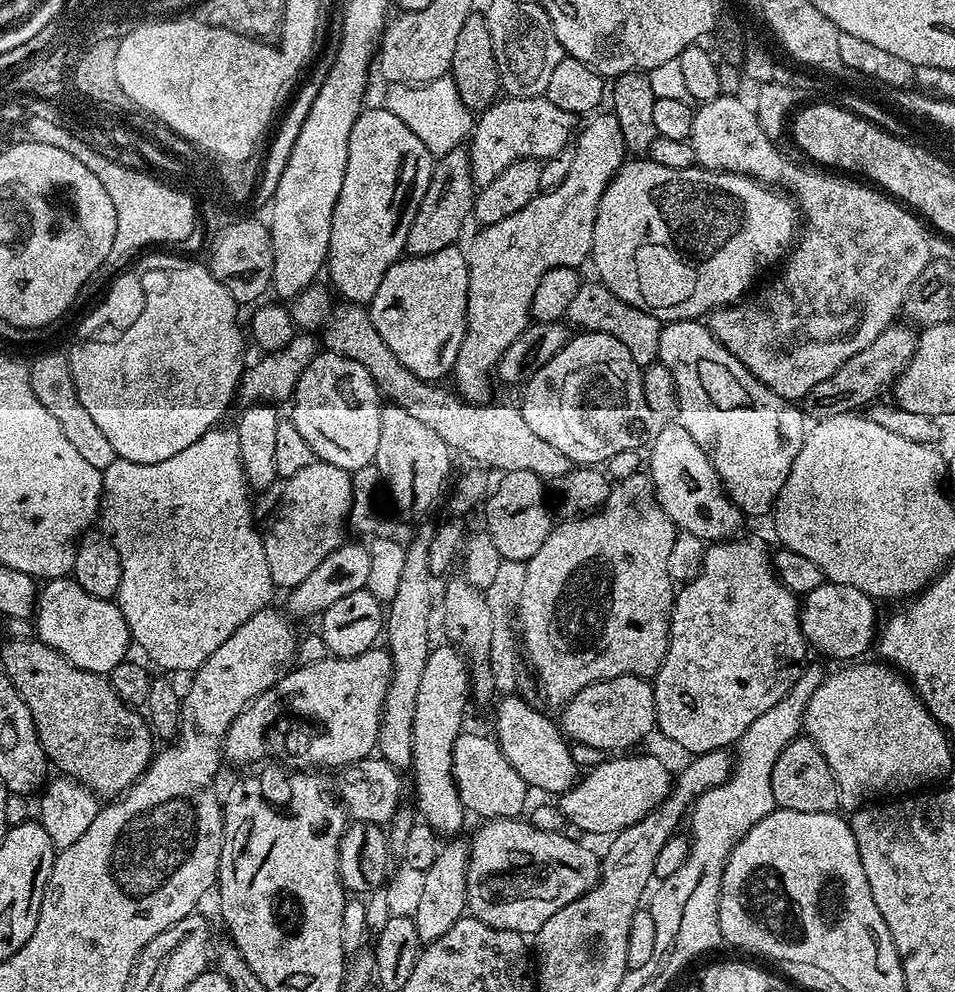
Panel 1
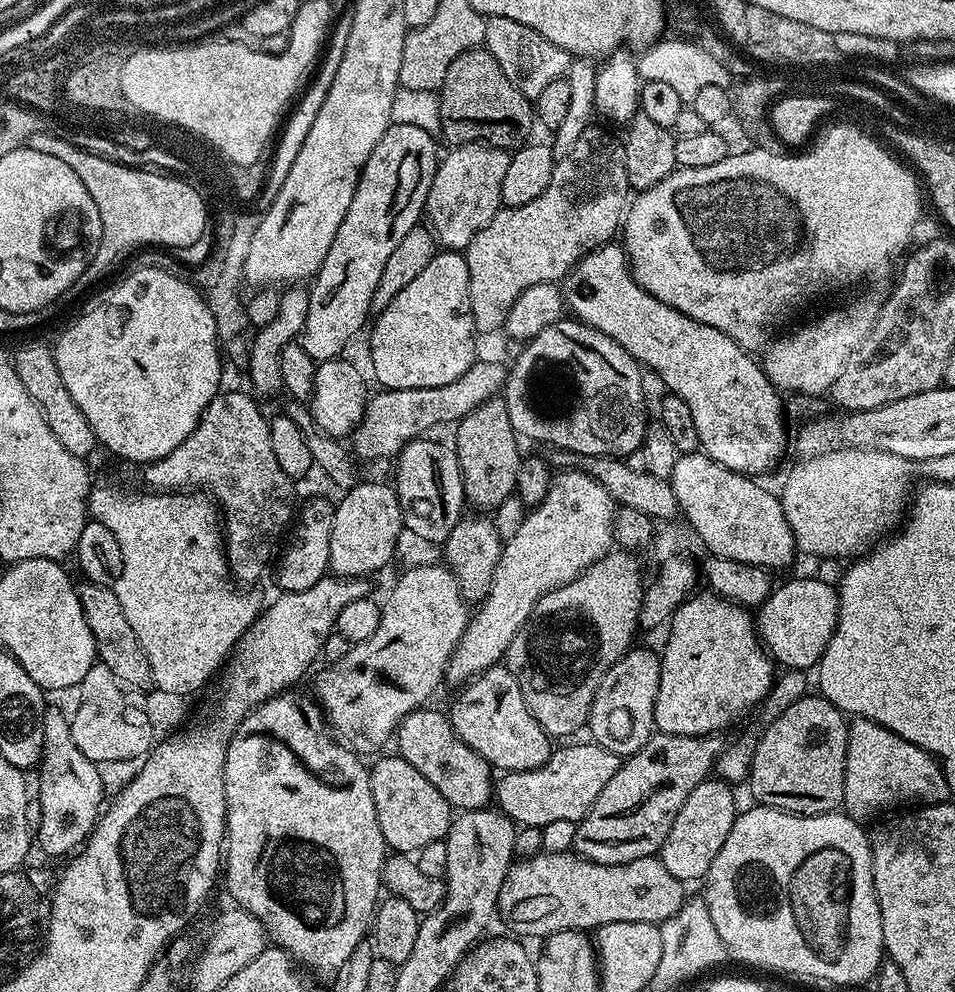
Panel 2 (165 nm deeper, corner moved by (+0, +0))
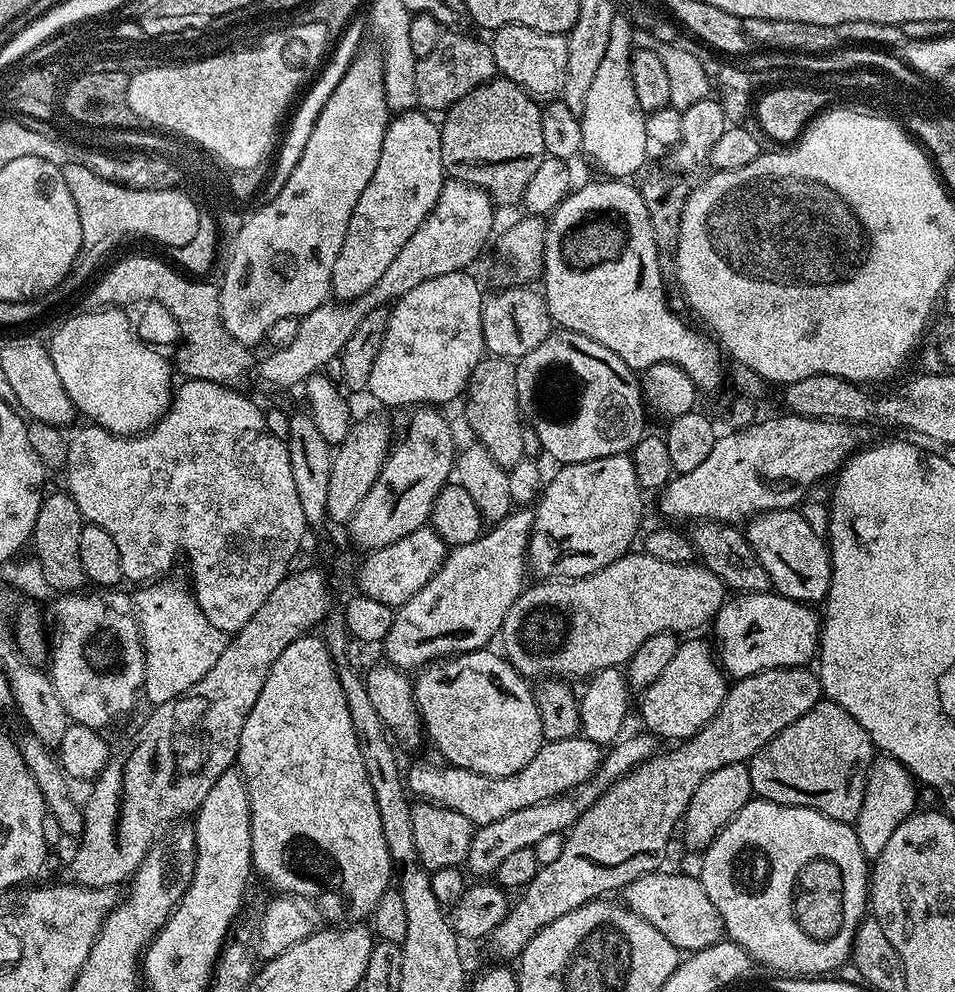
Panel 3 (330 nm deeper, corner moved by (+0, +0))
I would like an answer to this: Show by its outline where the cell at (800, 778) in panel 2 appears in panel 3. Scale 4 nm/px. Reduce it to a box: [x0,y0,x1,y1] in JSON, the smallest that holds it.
[747,698,873,825]

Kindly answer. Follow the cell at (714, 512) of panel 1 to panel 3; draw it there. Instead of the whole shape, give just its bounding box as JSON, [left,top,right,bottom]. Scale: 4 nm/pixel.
[746,508,832,606]

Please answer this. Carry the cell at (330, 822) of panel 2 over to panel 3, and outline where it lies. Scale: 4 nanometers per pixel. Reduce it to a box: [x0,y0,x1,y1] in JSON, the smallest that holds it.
[236,634,394,926]

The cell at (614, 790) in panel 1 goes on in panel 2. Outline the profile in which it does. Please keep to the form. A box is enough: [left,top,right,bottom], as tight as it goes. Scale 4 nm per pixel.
[494,742,622,829]

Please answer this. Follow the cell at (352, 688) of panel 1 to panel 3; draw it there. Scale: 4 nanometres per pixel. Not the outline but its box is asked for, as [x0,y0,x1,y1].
[382,506,533,670]

